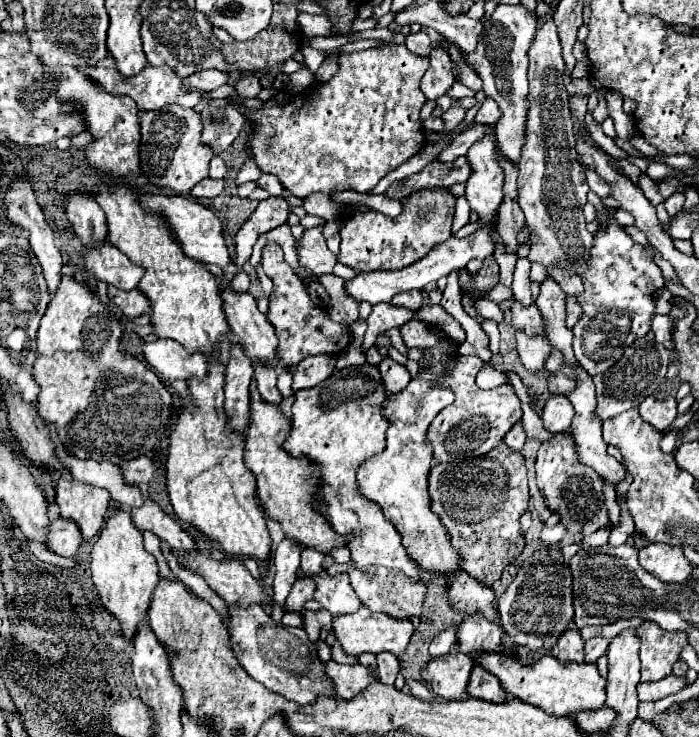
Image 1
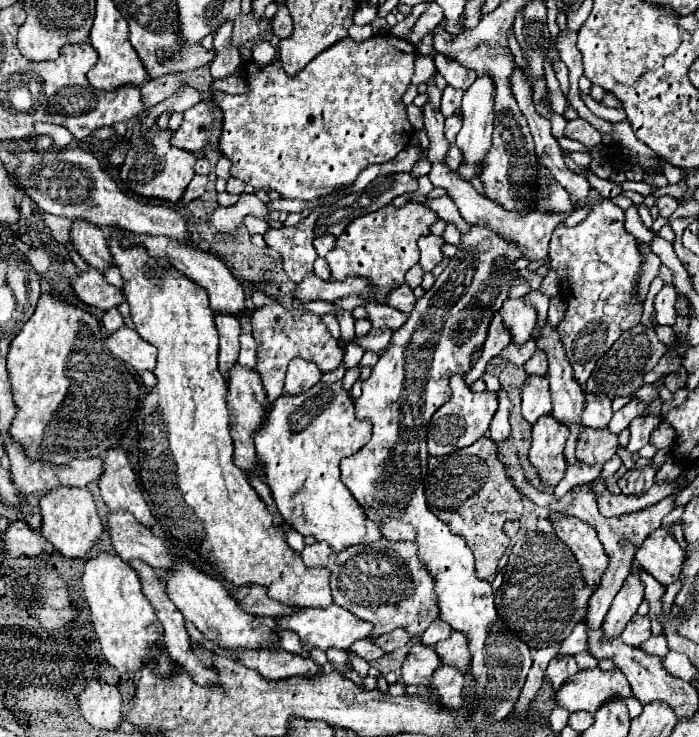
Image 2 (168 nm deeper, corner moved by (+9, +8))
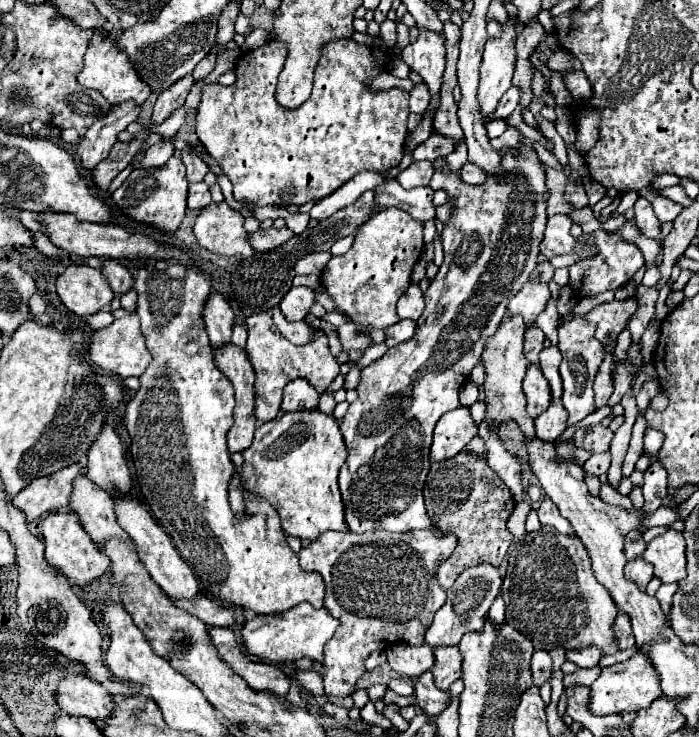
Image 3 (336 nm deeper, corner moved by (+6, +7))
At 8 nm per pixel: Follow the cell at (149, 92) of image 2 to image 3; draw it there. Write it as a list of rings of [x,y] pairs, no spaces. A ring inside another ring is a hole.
[[[119,104],[119,108],[111,108],[107,116],[97,118],[75,144],[81,168],[93,170],[105,156],[109,156],[109,150],[117,142],[119,132],[135,122],[139,112],[141,108],[135,104]]]

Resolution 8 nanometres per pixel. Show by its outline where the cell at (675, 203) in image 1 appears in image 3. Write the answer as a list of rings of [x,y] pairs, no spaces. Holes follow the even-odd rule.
[[[643,188],[643,190],[639,192],[639,196],[647,198],[647,200],[653,204],[653,210],[655,210],[655,214],[657,214],[657,218],[659,218],[661,222],[673,222],[673,220],[677,218],[677,214],[681,212],[681,208],[683,208],[681,204],[677,204],[677,202],[665,198],[665,196],[653,194],[649,188]]]

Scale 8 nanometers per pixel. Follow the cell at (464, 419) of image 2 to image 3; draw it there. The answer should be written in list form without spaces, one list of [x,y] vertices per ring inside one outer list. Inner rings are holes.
[[[465,406],[441,416],[435,426],[433,444],[431,444],[431,460],[441,462],[453,458],[463,450],[463,446],[477,434],[477,426],[471,420],[471,412]]]

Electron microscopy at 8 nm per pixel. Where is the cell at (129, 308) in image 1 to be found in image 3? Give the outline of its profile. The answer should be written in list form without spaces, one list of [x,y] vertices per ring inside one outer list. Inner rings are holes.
[[[69,264],[65,272],[59,274],[55,286],[63,306],[77,316],[99,312],[115,296],[101,270],[87,264]]]

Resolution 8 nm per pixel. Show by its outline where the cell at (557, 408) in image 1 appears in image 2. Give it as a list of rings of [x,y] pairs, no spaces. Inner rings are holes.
[[[528,377],[522,387],[522,415],[534,425],[538,417],[552,413],[552,401],[546,377]]]

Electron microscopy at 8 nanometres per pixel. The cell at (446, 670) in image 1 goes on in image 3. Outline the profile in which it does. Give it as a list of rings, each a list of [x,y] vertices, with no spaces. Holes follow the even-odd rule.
[[[395,644],[387,650],[389,666],[407,678],[417,678],[421,672],[427,672],[433,666],[433,650],[423,646],[409,646],[409,644]]]

